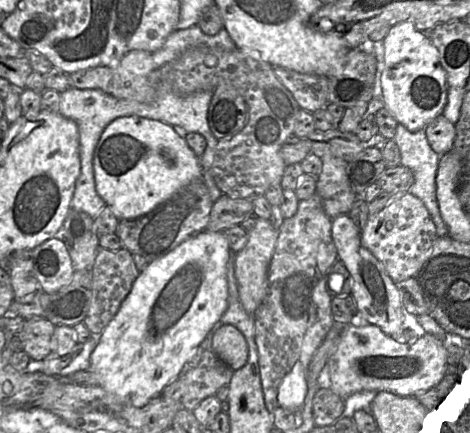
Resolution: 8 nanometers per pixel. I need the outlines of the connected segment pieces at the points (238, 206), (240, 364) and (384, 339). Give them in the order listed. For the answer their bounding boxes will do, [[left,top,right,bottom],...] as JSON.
[[206,194,254,232],[212,325,249,372],[328,320,448,399]]

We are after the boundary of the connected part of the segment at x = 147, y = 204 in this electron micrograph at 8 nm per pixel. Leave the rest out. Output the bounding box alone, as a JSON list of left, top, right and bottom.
[93,116,203,220]

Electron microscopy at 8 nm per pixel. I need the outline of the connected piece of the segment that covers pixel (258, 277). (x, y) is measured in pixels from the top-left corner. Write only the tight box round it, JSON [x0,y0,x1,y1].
[235,218,279,316]

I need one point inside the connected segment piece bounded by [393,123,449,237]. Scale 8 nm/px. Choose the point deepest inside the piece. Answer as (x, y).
(416, 154)

